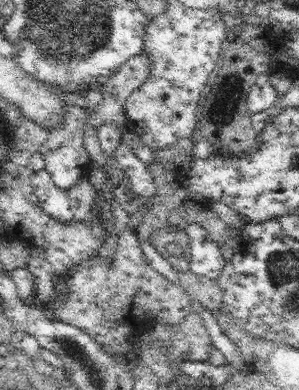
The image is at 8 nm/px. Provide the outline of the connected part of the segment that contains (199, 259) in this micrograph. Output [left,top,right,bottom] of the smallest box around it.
[185,222,226,280]

